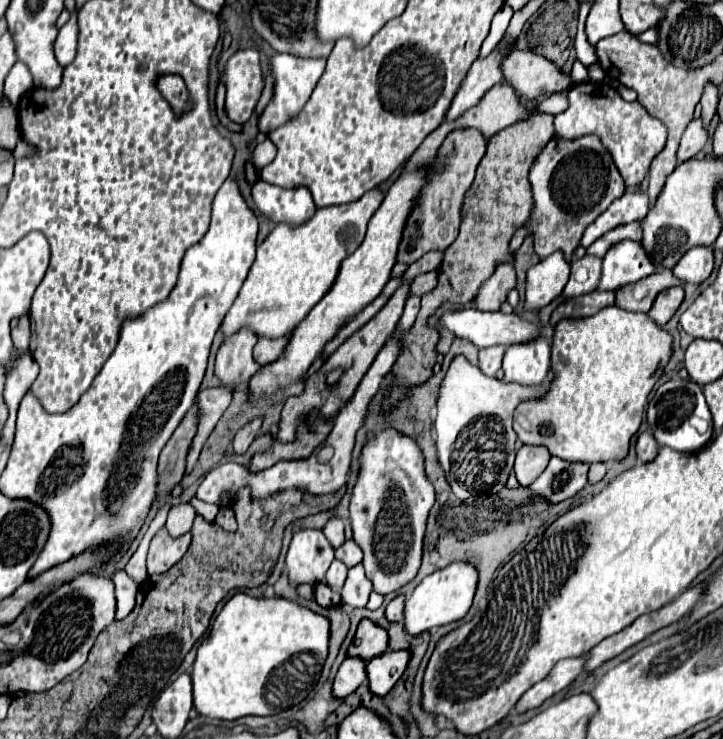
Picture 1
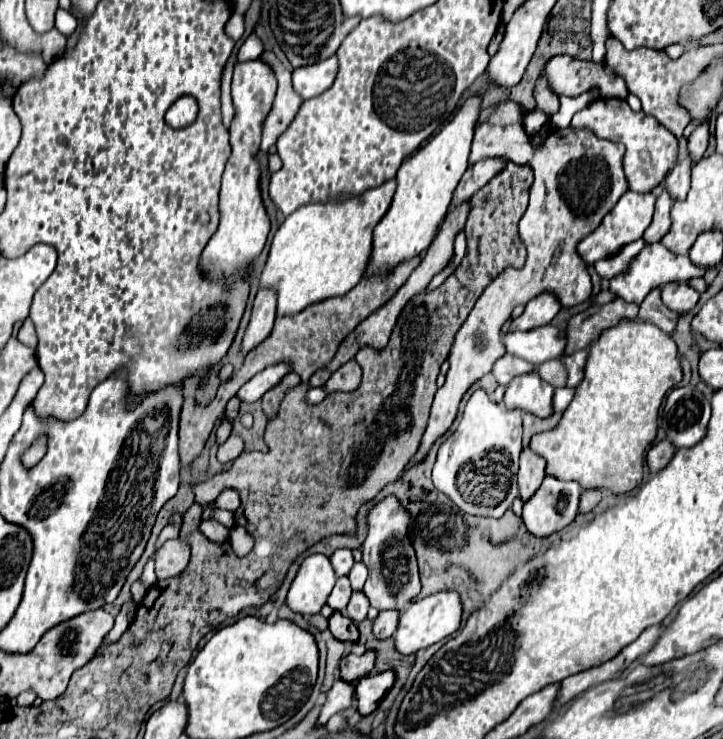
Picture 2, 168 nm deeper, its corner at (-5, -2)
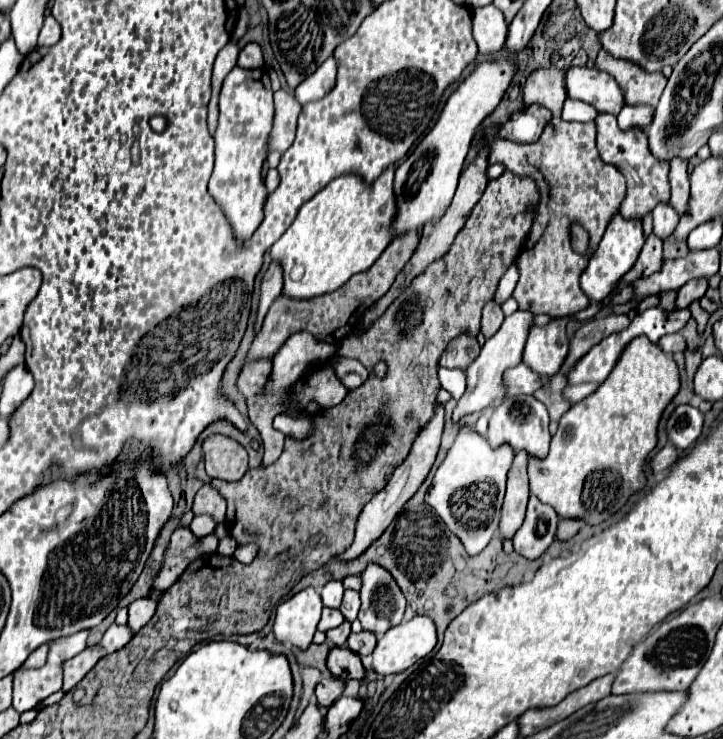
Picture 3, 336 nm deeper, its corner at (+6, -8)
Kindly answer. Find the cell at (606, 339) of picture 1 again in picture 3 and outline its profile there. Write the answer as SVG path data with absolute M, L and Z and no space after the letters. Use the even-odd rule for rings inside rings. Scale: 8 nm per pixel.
M644 335L632 339L620 353L606 381L562 415L558 431L550 441L548 455L544 459L528 459L530 493L536 495L542 503L552 505L560 517L580 517L590 525L602 523L606 513L614 513L624 507L626 499L644 487L646 477L642 465L648 453L656 447L656 427L660 415L678 393L678 389L680 375L674 359Z

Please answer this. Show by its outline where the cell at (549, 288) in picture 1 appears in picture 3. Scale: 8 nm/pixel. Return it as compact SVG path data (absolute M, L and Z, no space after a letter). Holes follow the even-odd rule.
M518 309L516 313L512 313L510 317L504 319L502 327L490 337L486 339L484 347L482 347L482 353L480 357L468 367L466 371L466 393L458 399L458 405L454 409L454 421L460 421L464 415L468 413L476 413L476 411L482 411L484 407L492 405L494 401L502 399L504 397L504 387L502 387L502 373L508 369L508 367L514 367L520 363L522 359L522 351L524 351L524 343L526 343L526 337L530 333L534 325L534 315L530 311L522 311Z

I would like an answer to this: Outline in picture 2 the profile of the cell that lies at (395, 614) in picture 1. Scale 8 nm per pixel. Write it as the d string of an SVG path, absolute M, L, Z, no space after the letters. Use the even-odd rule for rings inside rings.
M381 611L373 621L373 635L377 639L389 639L395 633L395 625L399 623L399 613L395 611Z

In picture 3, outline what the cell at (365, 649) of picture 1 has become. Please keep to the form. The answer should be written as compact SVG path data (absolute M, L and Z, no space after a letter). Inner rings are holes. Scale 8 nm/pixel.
M332 675L328 679L322 677L322 681L316 687L316 699L320 707L330 707L344 691L346 683L340 683L340 679L332 679Z

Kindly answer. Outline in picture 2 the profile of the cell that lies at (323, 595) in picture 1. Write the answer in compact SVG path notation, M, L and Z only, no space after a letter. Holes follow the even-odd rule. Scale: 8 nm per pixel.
M333 613L333 617L329 619L329 631L337 641L351 641L355 643L359 639L359 631L357 625L351 623L349 617L345 617L343 613Z

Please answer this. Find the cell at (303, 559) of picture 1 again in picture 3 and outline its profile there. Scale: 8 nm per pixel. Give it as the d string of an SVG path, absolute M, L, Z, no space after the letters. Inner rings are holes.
M308 585L290 599L282 601L276 609L274 635L278 641L290 641L292 645L306 649L312 643L316 625L322 613L320 593Z

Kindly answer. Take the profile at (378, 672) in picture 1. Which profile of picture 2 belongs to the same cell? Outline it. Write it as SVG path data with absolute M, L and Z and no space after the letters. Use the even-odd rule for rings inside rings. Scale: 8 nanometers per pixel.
M385 671L379 675L363 677L363 681L357 681L355 687L355 699L357 699L357 713L361 717L373 713L381 699L387 695L387 691L393 687L395 675L393 671Z

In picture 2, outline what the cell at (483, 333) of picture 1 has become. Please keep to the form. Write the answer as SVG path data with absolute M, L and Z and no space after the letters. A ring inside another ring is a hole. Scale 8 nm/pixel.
M545 325L527 333L507 333L503 337L503 343L507 347L507 353L521 357L537 367L543 361L561 357L567 345L567 337L565 331L553 325Z

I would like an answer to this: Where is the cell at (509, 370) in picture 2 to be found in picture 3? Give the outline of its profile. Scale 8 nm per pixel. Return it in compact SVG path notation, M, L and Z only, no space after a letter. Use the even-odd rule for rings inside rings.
M524 363L504 371L504 389L508 397L532 395L538 387L540 387L538 375L532 369L528 369Z

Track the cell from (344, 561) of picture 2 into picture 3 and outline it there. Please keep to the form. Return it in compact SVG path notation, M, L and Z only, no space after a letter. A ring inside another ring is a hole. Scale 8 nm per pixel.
M330 579L320 595L322 595L322 603L326 607L340 607L340 601L342 601L342 593L344 593L344 587L342 587L342 581L340 579Z

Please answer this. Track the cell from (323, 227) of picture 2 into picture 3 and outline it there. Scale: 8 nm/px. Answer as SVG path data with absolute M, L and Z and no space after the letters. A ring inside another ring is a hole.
M388 167L372 185L366 185L356 175L336 177L300 207L294 223L270 249L272 261L282 267L284 297L312 299L332 293L352 275L366 271L380 257L392 241L392 233L388 229L396 213L392 179L394 167ZM296 265L302 265L304 269Z

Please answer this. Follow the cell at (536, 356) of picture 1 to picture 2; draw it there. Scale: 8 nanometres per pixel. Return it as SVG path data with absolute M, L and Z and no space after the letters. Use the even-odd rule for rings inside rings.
M537 371L527 373L525 377L515 377L515 381L511 381L503 403L509 411L521 409L545 419L553 415L553 387L545 383Z

